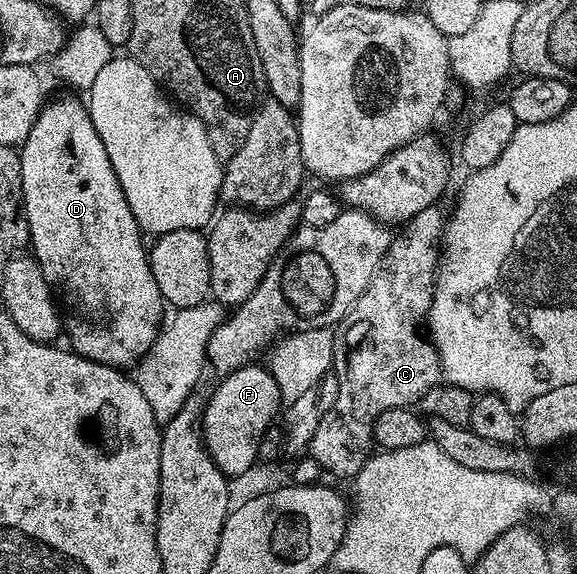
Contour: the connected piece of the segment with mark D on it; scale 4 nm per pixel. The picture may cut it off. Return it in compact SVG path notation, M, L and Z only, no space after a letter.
M57 98L54 102L46 101L41 111L37 113L35 124L27 136L27 140L19 147L21 155L21 179L23 180L23 196L21 201L25 212L25 219L29 221L29 246L32 257L36 258L43 276L48 280L50 287L58 295L65 297L69 310L73 315L67 318L68 345L73 353L81 354L92 362L98 362L104 366L115 366L118 368L129 368L144 358L146 352L153 346L153 341L163 329L163 318L161 313L167 310L166 303L160 294L159 286L152 275L152 268L149 266L149 254L147 246L141 243L143 231L137 225L135 216L127 204L127 196L123 196L123 188L115 176L115 168L107 156L107 148L103 148L103 140L99 140L99 132L95 132L95 124L89 115L89 107L84 101L77 98Z

